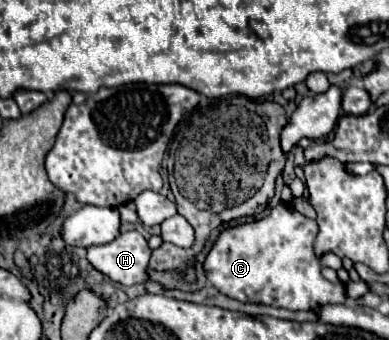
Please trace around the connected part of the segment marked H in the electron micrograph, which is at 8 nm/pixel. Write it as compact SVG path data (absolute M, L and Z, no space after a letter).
M139 231L121 233L111 243L87 249L89 263L111 281L121 285L145 281L149 257L151 249Z

